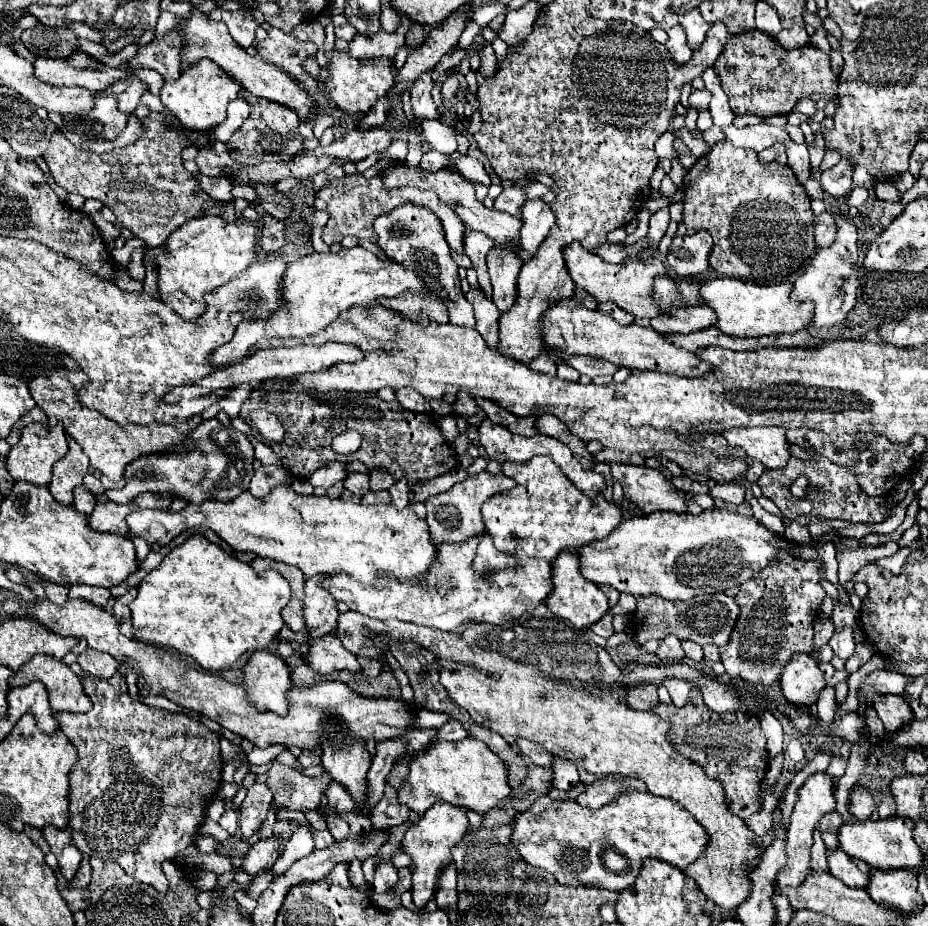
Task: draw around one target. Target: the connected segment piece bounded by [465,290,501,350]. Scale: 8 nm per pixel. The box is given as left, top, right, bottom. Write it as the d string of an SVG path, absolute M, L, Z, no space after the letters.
M469 290L465 294L465 298L467 298L467 302L471 302L471 306L475 310L477 332L483 336L487 346L491 350L495 350L497 342L499 342L499 316L501 316L501 312L497 310L497 306L489 298L485 298L485 294L481 290Z

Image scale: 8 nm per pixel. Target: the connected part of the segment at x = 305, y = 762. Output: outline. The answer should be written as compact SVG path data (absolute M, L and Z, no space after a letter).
M321 748L301 750L301 756L299 756L297 760L301 762L303 768L307 768L307 766L319 766L319 760L321 760Z

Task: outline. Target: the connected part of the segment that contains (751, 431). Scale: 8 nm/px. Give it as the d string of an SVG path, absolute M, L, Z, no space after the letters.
M731 428L721 436L737 448L745 448L747 456L759 460L765 468L779 470L789 460L789 444L783 428Z

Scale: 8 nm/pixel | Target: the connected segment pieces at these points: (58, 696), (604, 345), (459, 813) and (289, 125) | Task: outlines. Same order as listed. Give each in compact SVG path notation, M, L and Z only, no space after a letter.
M37 654L9 678L9 686L23 686L31 680L45 684L50 705L55 712L89 712L89 696L85 696L77 674L73 674L71 668L61 660Z
M567 298L551 304L551 308L543 316L543 340L545 340L545 348L559 348L565 352L565 356L585 354L585 356L609 360L625 368L655 370L665 374L689 376L689 378L699 378L713 372L713 366L709 362L697 360L695 352L671 344L665 334L637 324L619 326L611 316L583 308L577 302L577 298Z
M437 802L433 804L415 824L405 832L403 838L403 852L407 852L413 858L413 902L417 908L423 908L437 892L437 880L441 872L453 862L451 858L451 848L457 846L463 836L469 830L469 820L467 820L467 808L457 808L455 804L445 804Z
M245 92L245 100L251 106L251 114L245 120L243 128L233 134L227 142L229 156L239 164L261 164L261 162L289 162L297 152L303 150L303 136L299 134L301 118L291 108L283 104L273 104L273 100L255 98L251 92Z

